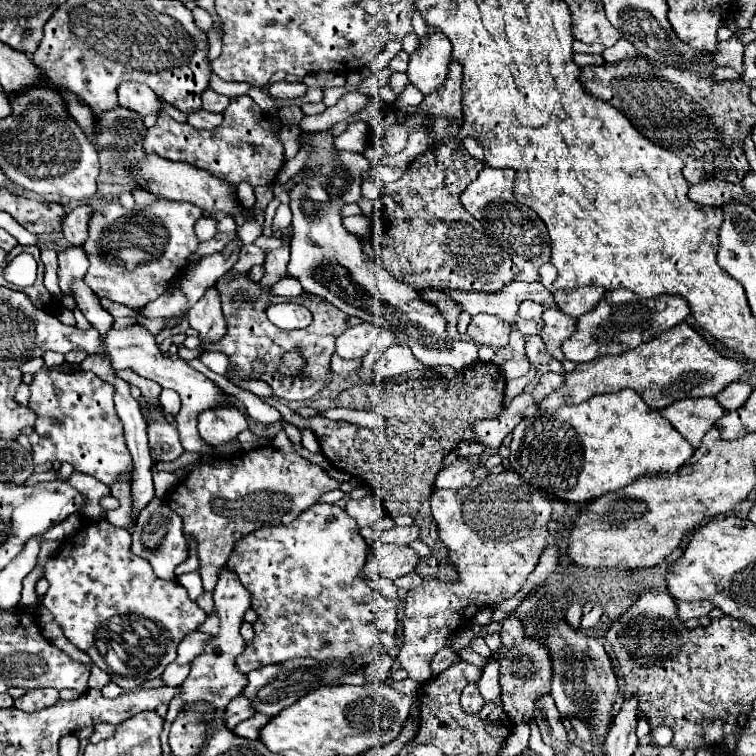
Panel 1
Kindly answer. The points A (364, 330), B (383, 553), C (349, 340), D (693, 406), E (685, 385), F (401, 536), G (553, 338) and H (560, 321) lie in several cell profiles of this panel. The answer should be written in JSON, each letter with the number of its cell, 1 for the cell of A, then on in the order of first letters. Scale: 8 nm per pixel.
{"A":1,"B":2,"C":1,"D":3,"E":4,"F":5,"G":6,"H":6}

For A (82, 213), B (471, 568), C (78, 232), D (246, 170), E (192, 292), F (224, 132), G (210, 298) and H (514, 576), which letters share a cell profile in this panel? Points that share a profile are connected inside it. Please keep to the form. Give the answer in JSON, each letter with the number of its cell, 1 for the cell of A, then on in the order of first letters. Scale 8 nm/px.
{"A":1,"B":2,"C":1,"D":3,"E":4,"F":3,"G":5,"H":2}

